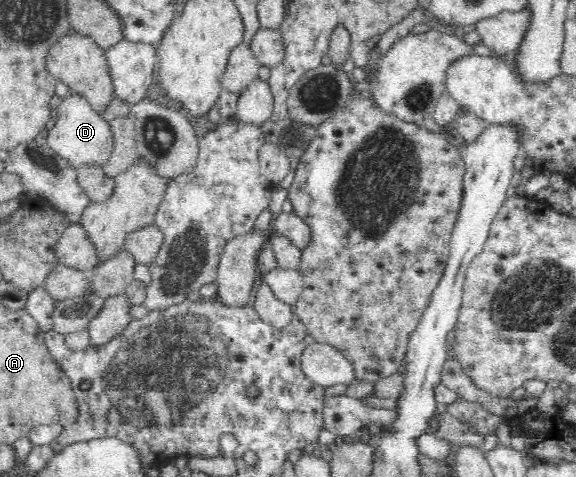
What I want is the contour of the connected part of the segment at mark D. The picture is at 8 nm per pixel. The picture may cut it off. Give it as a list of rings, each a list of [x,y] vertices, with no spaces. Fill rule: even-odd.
[[[71,92],[61,100],[56,111],[56,122],[48,130],[47,146],[61,155],[72,167],[105,164],[113,152],[113,133],[110,123],[102,117],[89,102],[78,93]]]

